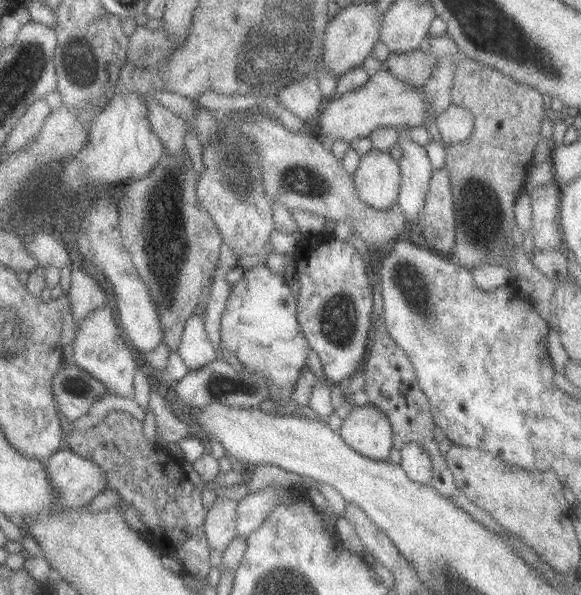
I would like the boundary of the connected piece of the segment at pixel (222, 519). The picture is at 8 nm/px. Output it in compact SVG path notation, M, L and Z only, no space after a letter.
M217 496L206 509L202 530L209 549L222 552L234 538L235 506L235 501Z

